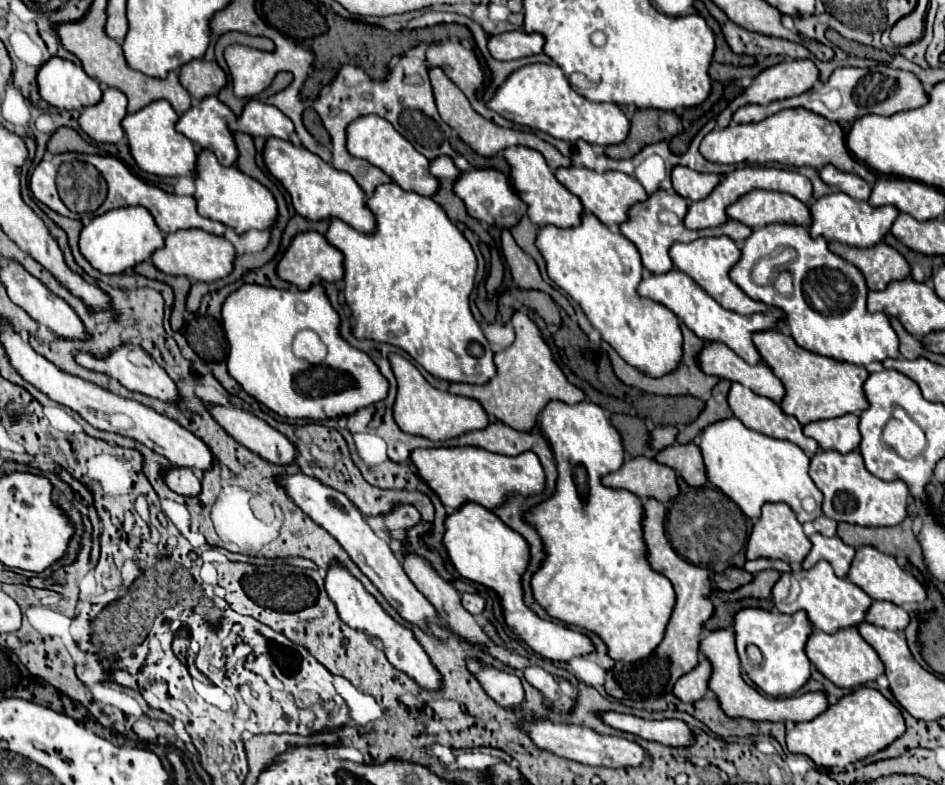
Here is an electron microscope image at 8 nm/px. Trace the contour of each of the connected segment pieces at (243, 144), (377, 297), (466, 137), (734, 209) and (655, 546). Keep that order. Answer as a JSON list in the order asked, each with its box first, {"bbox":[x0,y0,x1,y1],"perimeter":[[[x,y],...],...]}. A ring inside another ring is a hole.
[{"bbox":[234,133,284,203],"perimeter":[[[234,133],[234,143],[236,143],[236,147],[238,147],[238,161],[236,161],[236,167],[238,167],[242,173],[250,175],[252,179],[264,183],[264,185],[274,193],[276,201],[278,201],[278,203],[284,203],[284,197],[280,195],[278,187],[276,187],[276,185],[258,169],[258,165],[256,165],[256,161],[254,161],[256,151],[254,151],[252,137],[246,135],[246,133]]]},{"bbox":[324,183,496,385],"perimeter":[[[396,183],[376,187],[374,195],[366,199],[366,207],[376,217],[376,229],[372,233],[358,233],[338,219],[330,219],[330,227],[324,233],[326,241],[344,257],[342,293],[352,317],[356,319],[352,333],[358,339],[374,339],[404,349],[416,363],[438,379],[478,385],[490,381],[496,373],[492,361],[494,353],[470,311],[476,255],[466,237],[436,201],[414,191],[404,191]]]},{"bbox":[428,67,570,171],"perimeter":[[[430,67],[428,69],[428,77],[430,77],[430,83],[432,83],[432,91],[434,91],[434,101],[436,101],[436,107],[438,107],[438,113],[440,117],[460,135],[460,139],[472,147],[476,153],[484,155],[484,157],[492,157],[496,155],[498,151],[506,149],[506,147],[512,147],[512,145],[524,145],[524,147],[530,147],[530,149],[536,149],[544,155],[548,167],[554,171],[558,167],[570,167],[570,159],[564,157],[556,147],[552,147],[550,143],[542,141],[540,137],[536,137],[534,133],[526,133],[526,131],[514,131],[514,129],[504,129],[504,127],[498,127],[494,125],[492,121],[484,119],[482,115],[478,115],[472,105],[468,103],[466,95],[444,75],[444,71],[440,67]]]},{"bbox":[726,189,812,229],"perimeter":[[[754,189],[726,207],[726,215],[752,229],[770,223],[790,223],[808,227],[812,217],[808,205],[788,193]]]},{"bbox":[642,499,752,679],"perimeter":[[[644,499],[642,507],[644,507],[642,535],[644,535],[644,543],[646,543],[646,559],[648,559],[650,567],[654,571],[658,571],[660,575],[664,575],[672,583],[672,587],[676,591],[676,605],[674,605],[672,617],[668,621],[664,639],[656,647],[656,655],[660,655],[660,659],[668,659],[668,679],[680,679],[684,673],[692,671],[696,667],[696,663],[698,663],[700,631],[702,631],[702,625],[708,621],[708,617],[712,615],[710,579],[714,579],[716,587],[720,587],[724,591],[734,591],[740,585],[748,583],[752,579],[752,575],[746,573],[744,569],[726,569],[724,573],[712,573],[710,569],[700,569],[700,567],[680,559],[674,553],[674,549],[670,547],[670,543],[668,543],[668,539],[664,535],[664,517],[666,517],[664,503],[660,503],[656,499]]]}]

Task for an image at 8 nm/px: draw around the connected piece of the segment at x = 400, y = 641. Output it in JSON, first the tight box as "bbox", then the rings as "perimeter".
{"bbox":[326,565,444,693],"perimeter":[[[332,565],[332,567],[330,567],[330,571],[328,571],[328,575],[326,575],[326,591],[328,591],[328,597],[336,603],[338,615],[340,615],[340,619],[342,619],[346,625],[350,625],[350,627],[354,627],[354,629],[362,629],[362,631],[366,631],[366,633],[370,633],[370,635],[374,635],[374,637],[378,637],[378,639],[384,641],[388,661],[390,661],[398,671],[404,671],[404,675],[412,675],[412,679],[416,679],[416,683],[420,683],[420,687],[426,689],[426,691],[436,693],[436,691],[442,689],[444,679],[442,679],[440,671],[432,665],[430,657],[424,653],[424,649],[420,647],[420,643],[414,639],[412,631],[406,629],[406,627],[402,627],[402,625],[398,625],[398,623],[378,605],[378,601],[362,587],[362,583],[360,583],[356,577],[352,577],[342,565]]]}

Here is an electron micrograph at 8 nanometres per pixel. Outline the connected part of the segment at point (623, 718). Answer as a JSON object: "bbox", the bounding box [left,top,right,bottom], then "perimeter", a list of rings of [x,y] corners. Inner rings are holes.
{"bbox":[602,713,696,747],"perimeter":[[[604,713],[602,715],[604,723],[608,723],[614,729],[638,735],[646,741],[656,741],[668,747],[690,747],[696,737],[692,729],[678,719],[662,719],[662,721],[652,721],[652,719],[640,719],[634,715],[624,715],[624,713]]]}

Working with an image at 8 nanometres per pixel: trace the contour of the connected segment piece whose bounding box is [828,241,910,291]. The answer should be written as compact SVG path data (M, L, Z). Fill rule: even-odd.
M830 241L828 249L846 259L848 263L852 263L854 267L858 267L866 279L866 285L872 291L882 291L890 281L904 279L910 275L910 265L906 263L906 259L886 243L860 249L844 247L844 243Z

